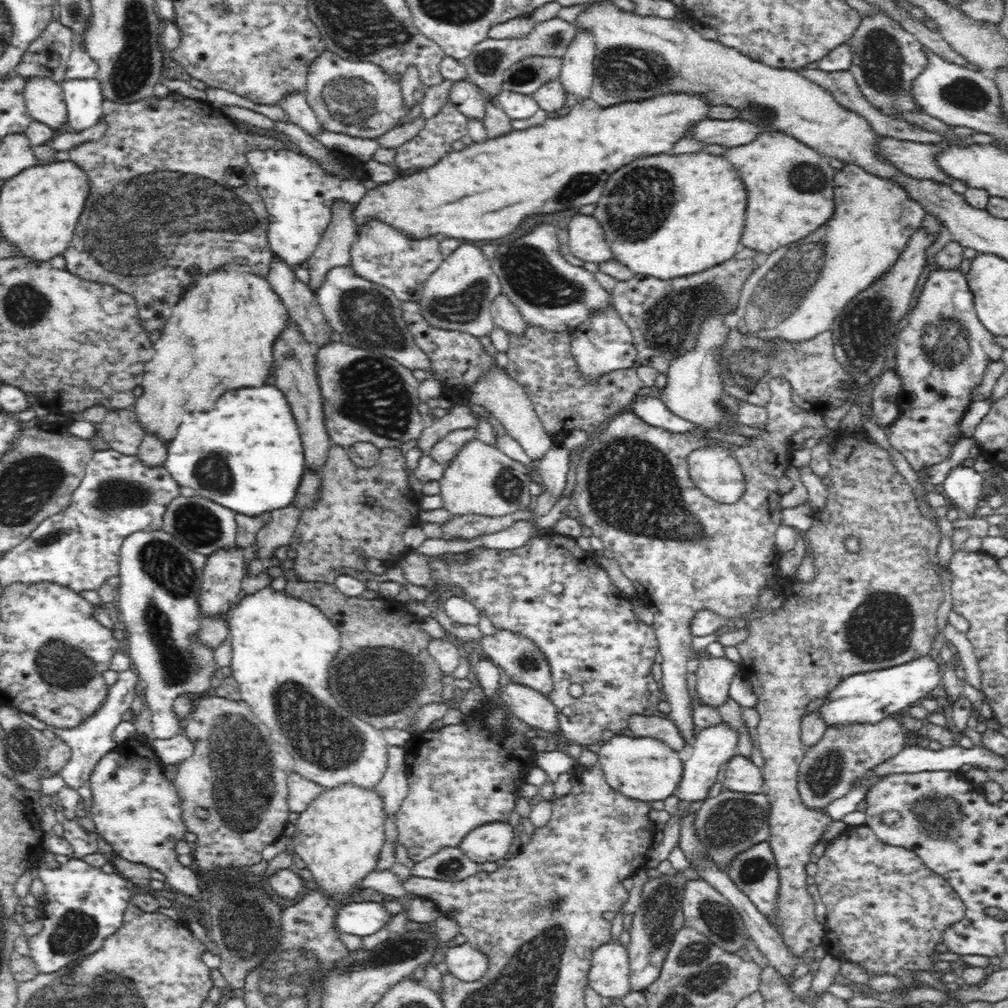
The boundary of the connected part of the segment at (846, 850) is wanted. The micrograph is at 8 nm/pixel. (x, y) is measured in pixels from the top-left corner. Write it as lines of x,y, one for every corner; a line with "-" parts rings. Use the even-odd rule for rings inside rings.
866,824
855,827
847,826
838,837
825,844
824,853
817,859
818,872
813,876
815,880
814,888
818,892
818,899
821,900
821,908
824,911
823,919
826,923
828,938
825,939
823,945
828,949
828,954
841,961
860,964
860,967
866,969
866,973
870,973
872,977
886,974
894,975
902,981
902,990
908,990
919,985
913,973
920,971
932,973
932,966
936,962
933,953
937,953
936,946
943,943
942,930
948,928
950,924
962,920
965,914
964,903
959,898
958,893
950,886
950,883
933,870
928,869
914,851
883,843

